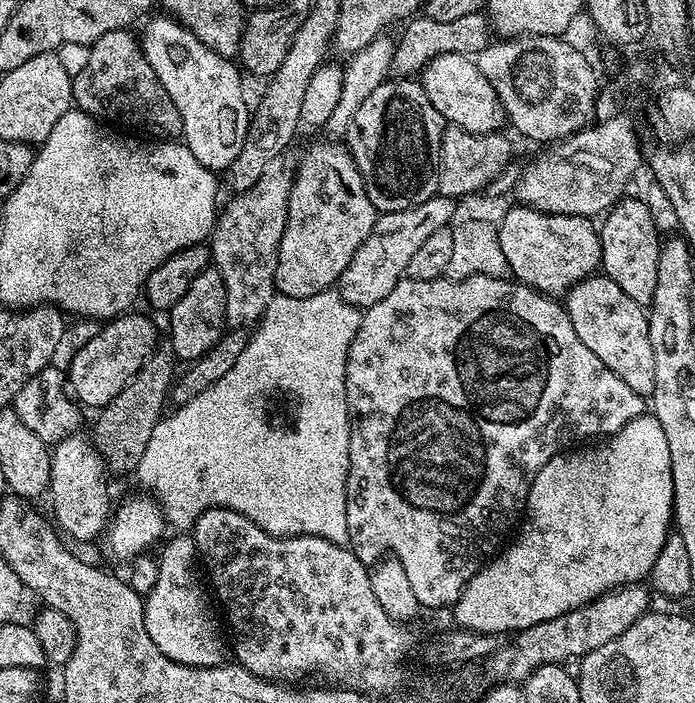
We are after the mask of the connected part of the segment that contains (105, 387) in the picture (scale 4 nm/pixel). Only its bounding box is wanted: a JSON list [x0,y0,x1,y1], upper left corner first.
[66,310,157,409]

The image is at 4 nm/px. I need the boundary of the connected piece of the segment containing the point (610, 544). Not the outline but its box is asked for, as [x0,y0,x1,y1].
[454,414,674,634]

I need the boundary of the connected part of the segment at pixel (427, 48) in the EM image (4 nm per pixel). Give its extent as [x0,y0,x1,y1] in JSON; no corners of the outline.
[391,11,490,78]

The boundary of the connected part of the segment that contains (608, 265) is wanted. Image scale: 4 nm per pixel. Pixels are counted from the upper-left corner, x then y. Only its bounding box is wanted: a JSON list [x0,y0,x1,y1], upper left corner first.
[598,198,662,305]

